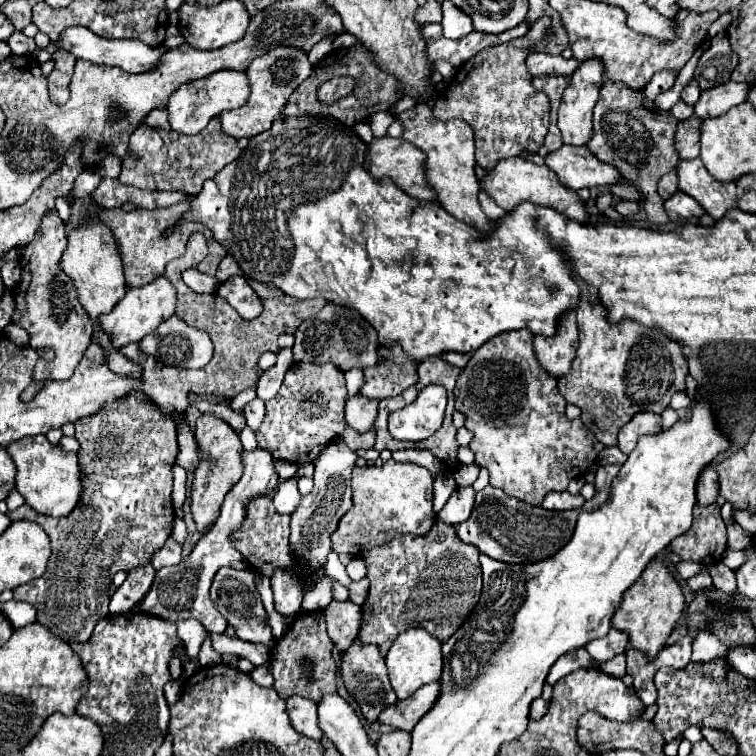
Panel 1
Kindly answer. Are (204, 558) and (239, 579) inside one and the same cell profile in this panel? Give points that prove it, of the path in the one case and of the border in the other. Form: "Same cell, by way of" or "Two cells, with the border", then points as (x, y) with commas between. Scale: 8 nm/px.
Two cells, with the border (229, 625), (211, 601), (209, 591), (214, 576), (223, 567), (247, 569)

